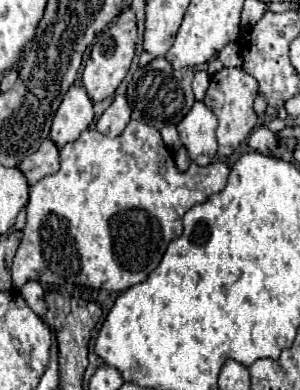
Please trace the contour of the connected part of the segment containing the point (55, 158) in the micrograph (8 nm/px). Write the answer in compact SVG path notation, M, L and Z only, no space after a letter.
M50 138L44 140L34 154L26 156L20 162L18 168L24 172L30 186L34 186L38 180L42 180L48 174L56 174L60 168L60 156L58 156L56 144Z

